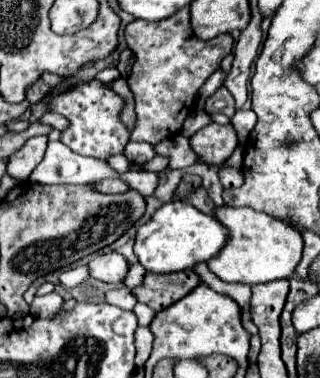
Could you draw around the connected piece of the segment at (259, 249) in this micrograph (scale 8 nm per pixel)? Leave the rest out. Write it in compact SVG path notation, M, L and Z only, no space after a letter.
M218 206L214 208L214 218L224 224L230 232L228 244L214 256L208 266L224 282L242 282L242 284L260 284L280 278L290 278L296 264L302 258L302 236L284 222L258 212L254 208L234 208Z

